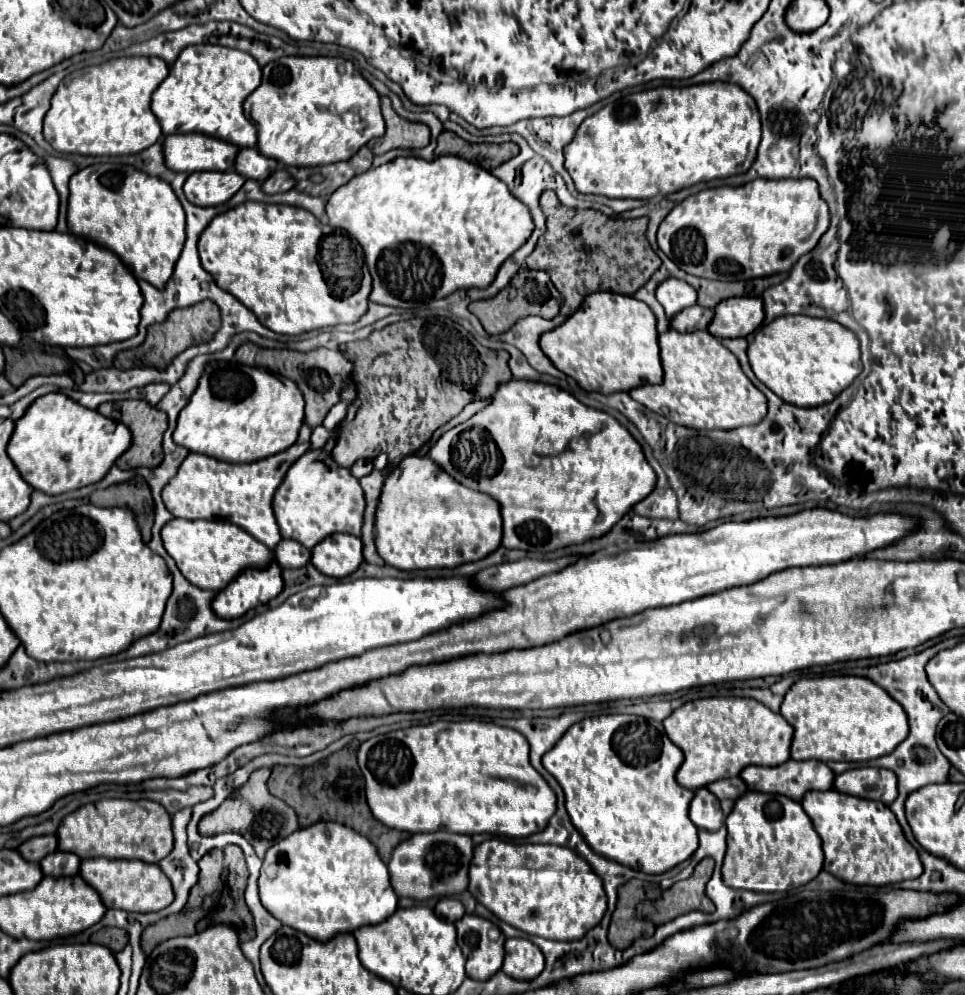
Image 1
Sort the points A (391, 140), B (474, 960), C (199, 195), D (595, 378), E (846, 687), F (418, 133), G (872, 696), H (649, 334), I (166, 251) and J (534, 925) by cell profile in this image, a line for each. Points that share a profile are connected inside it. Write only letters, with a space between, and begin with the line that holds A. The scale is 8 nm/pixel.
A F
B
C
D H
E G
I
J

